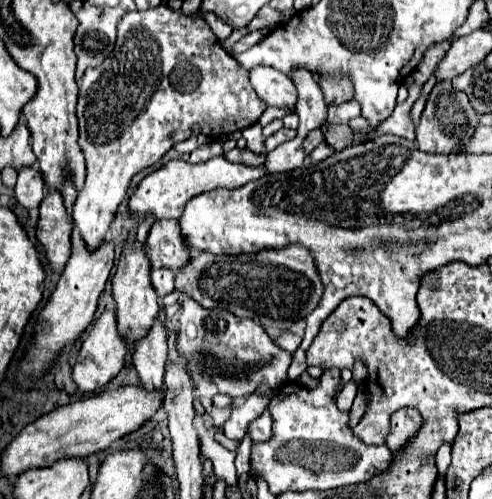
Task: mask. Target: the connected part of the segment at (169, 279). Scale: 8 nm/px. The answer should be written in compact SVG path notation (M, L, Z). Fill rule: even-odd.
M152 271L152 287L158 297L164 297L174 291L174 273L172 271Z

